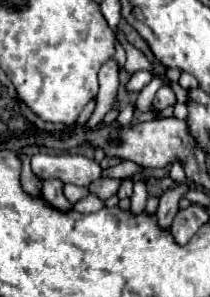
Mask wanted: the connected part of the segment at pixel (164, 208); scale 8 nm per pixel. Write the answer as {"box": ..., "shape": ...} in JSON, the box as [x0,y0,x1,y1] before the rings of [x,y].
{"box":[156,185,184,229],"shape":[[[174,185],[174,187],[170,187],[162,193],[160,205],[158,205],[158,211],[156,211],[160,227],[168,229],[172,225],[172,219],[178,211],[178,203],[180,203],[182,197],[184,197],[184,187],[182,185]]]}

